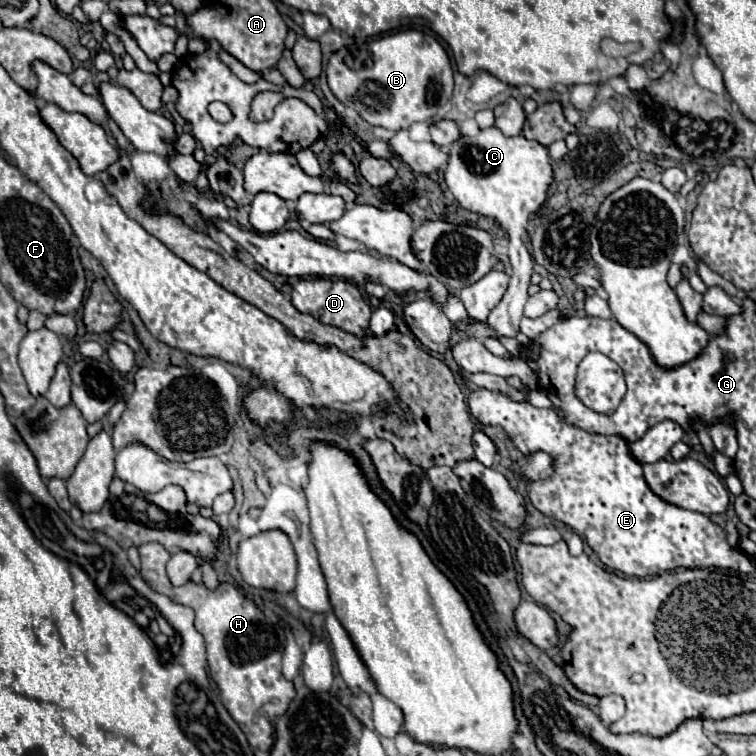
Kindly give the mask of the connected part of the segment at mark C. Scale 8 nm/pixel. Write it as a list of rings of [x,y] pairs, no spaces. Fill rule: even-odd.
[[[485,128],[481,130],[477,136],[469,138],[469,136],[463,136],[459,138],[457,142],[453,142],[451,146],[451,152],[449,152],[449,164],[445,168],[445,182],[451,190],[451,194],[455,196],[455,200],[467,208],[469,212],[475,212],[475,214],[483,214],[483,216],[493,216],[501,228],[509,234],[509,260],[511,260],[511,282],[509,282],[509,288],[505,292],[505,296],[501,298],[501,302],[491,310],[489,318],[485,320],[485,324],[489,328],[495,330],[495,336],[493,338],[515,338],[519,334],[519,322],[521,322],[521,316],[523,316],[523,306],[529,298],[527,290],[531,286],[531,274],[533,274],[533,258],[527,250],[527,220],[531,214],[535,214],[547,200],[547,190],[553,182],[553,166],[551,166],[551,158],[549,158],[549,150],[545,146],[541,146],[539,142],[535,140],[527,140],[525,136],[505,136],[501,130],[497,128]]]

